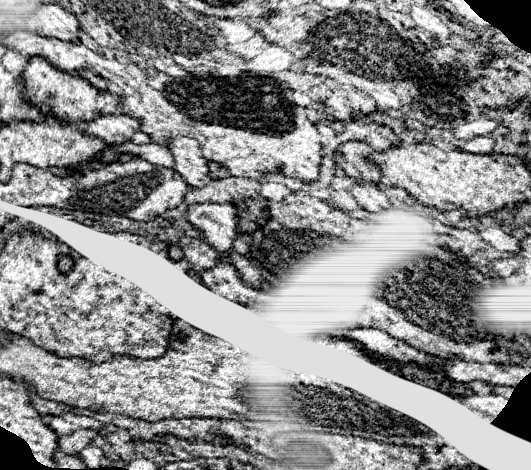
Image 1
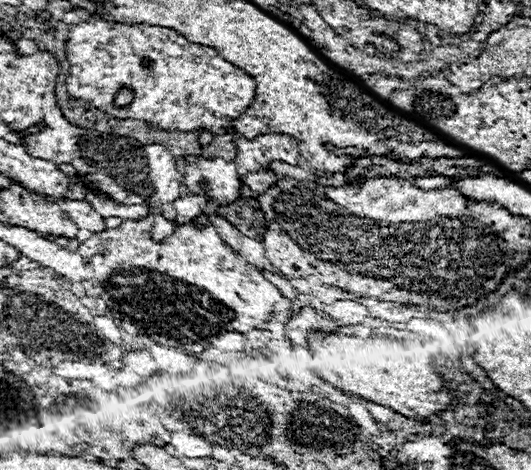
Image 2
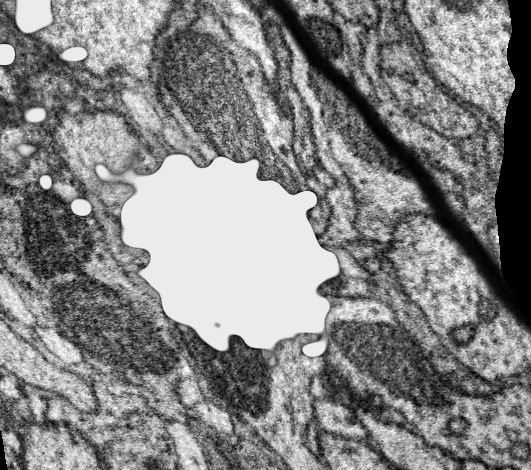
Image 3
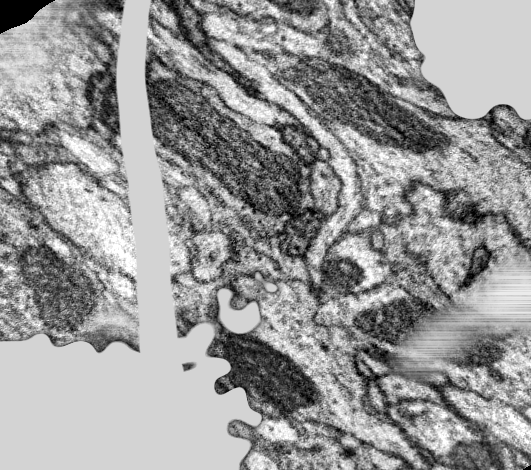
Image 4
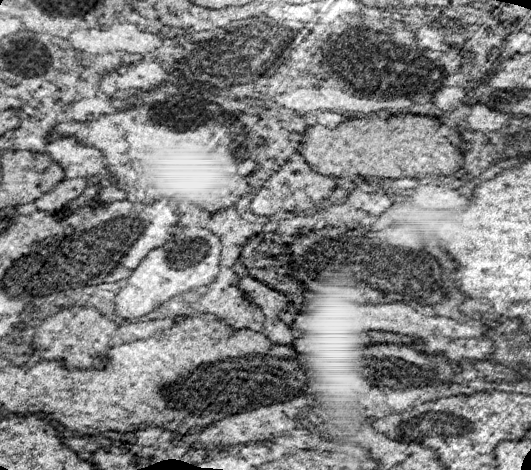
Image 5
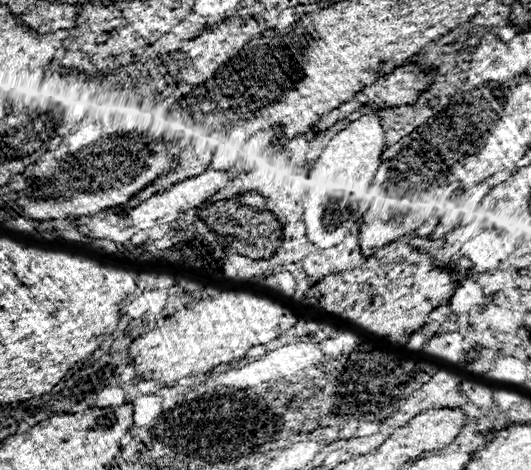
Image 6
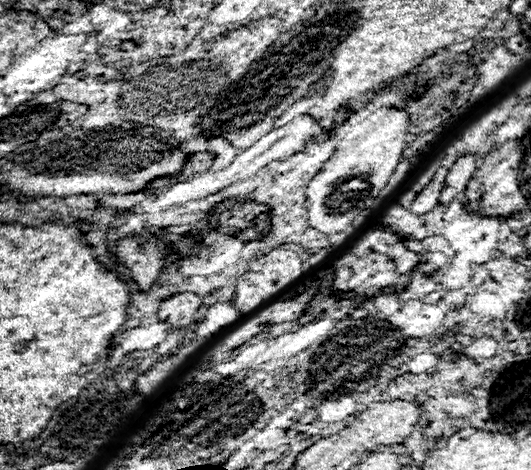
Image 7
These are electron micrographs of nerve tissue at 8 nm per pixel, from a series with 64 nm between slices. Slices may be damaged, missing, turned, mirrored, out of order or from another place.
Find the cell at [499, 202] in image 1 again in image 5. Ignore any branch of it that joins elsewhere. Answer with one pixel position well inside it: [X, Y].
[406, 144]

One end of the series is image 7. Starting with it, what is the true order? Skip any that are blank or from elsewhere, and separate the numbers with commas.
7, 6, 5, 4, 3, 2, 1

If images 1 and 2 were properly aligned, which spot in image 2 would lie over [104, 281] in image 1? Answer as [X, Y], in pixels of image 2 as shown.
[160, 111]

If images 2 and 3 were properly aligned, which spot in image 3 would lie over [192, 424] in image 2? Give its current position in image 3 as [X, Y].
[92, 346]

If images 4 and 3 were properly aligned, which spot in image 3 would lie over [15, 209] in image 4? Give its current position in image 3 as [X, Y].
[45, 149]

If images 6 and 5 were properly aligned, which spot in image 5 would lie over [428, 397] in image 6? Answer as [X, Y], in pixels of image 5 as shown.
[201, 20]

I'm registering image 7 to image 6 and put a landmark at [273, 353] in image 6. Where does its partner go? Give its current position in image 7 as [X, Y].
[252, 346]

